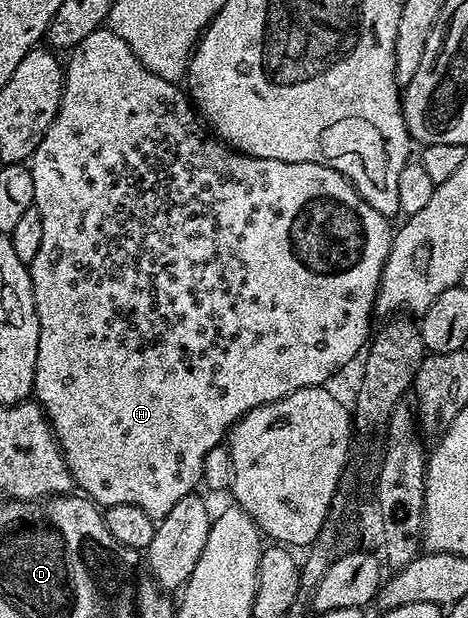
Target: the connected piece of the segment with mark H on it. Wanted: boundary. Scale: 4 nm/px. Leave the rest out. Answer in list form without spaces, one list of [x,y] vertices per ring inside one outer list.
[[[103,25],[97,27],[92,33],[88,33],[88,37],[84,37],[84,41],[80,41],[80,45],[72,48],[68,58],[70,60],[65,60],[64,63],[62,96],[60,97],[58,112],[48,129],[48,133],[44,133],[40,145],[34,151],[28,163],[32,173],[32,185],[34,186],[34,206],[37,207],[40,217],[44,221],[44,237],[40,241],[40,249],[36,252],[34,260],[28,264],[34,304],[38,314],[38,328],[40,329],[32,395],[38,406],[45,411],[46,418],[50,420],[50,427],[54,431],[54,436],[58,438],[58,445],[62,449],[63,457],[66,458],[66,464],[77,490],[83,496],[93,499],[99,508],[105,509],[116,505],[136,505],[140,509],[144,509],[144,513],[148,513],[148,517],[152,517],[157,521],[168,514],[172,509],[172,505],[176,505],[184,496],[191,494],[197,488],[194,486],[199,486],[202,483],[202,466],[204,465],[204,457],[208,457],[208,449],[219,446],[229,436],[230,428],[233,427],[236,420],[241,419],[243,415],[260,405],[268,405],[288,393],[296,393],[296,389],[320,387],[329,384],[331,382],[329,379],[341,367],[348,366],[358,354],[358,358],[363,354],[364,348],[372,335],[370,314],[373,316],[376,311],[380,277],[384,269],[384,261],[390,252],[391,220],[387,216],[381,215],[376,209],[372,209],[372,205],[368,205],[368,201],[364,201],[364,197],[360,197],[360,193],[346,180],[345,175],[341,175],[336,169],[316,165],[315,163],[289,163],[288,161],[276,161],[275,159],[257,159],[251,155],[244,155],[241,151],[235,151],[227,144],[219,141],[200,122],[187,92],[177,82],[160,77],[148,70],[134,56],[129,45],[120,37],[116,37],[116,33],[111,31],[109,26]]]

